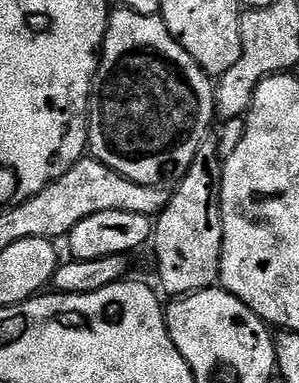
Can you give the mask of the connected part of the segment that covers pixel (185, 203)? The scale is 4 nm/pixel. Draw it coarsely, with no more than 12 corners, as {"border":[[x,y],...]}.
{"border":[[204,138],[154,223],[170,297],[219,282],[219,138]]}

